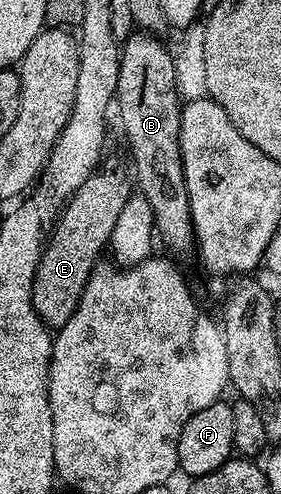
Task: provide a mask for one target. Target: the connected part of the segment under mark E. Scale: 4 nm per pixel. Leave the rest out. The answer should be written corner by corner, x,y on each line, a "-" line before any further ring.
113,169
102,171
87,178
85,184
68,199
38,262
31,304
48,328
63,327
75,311
88,278
96,270
99,252
102,249
104,252
108,246
117,218
133,193
130,180
127,181
123,174

